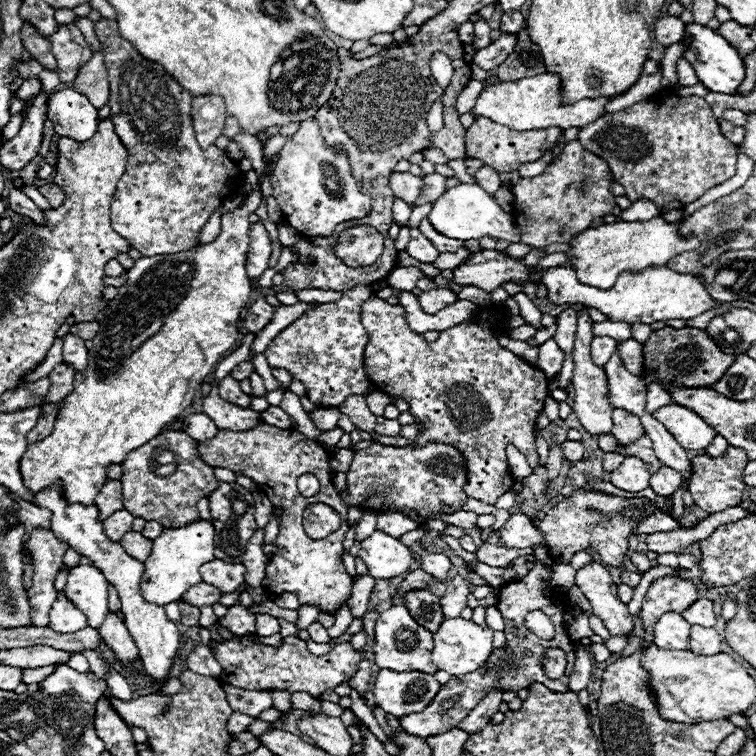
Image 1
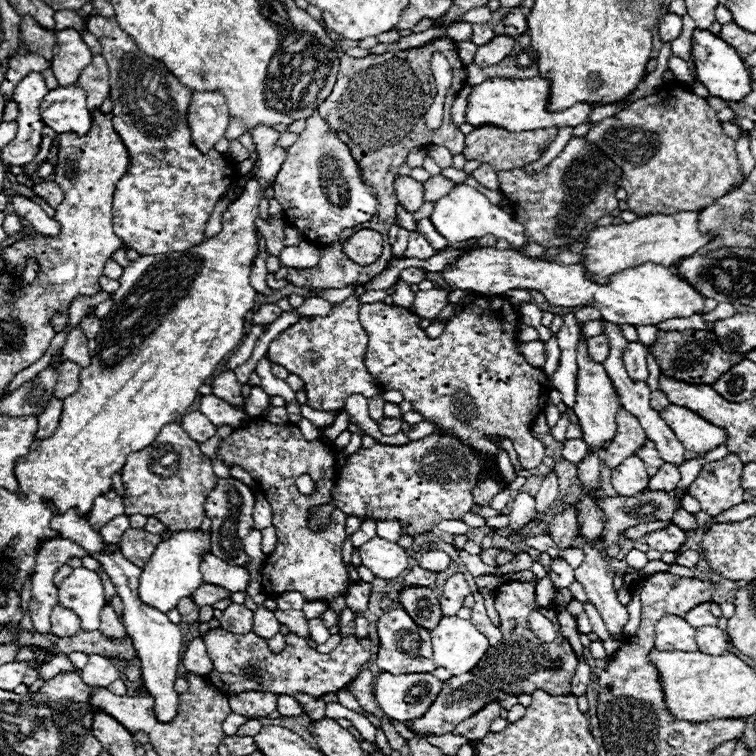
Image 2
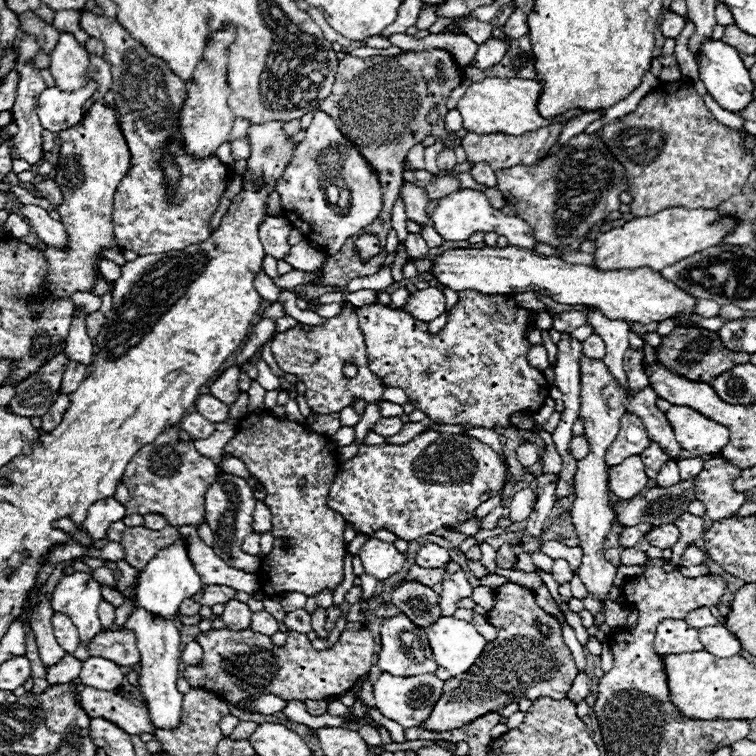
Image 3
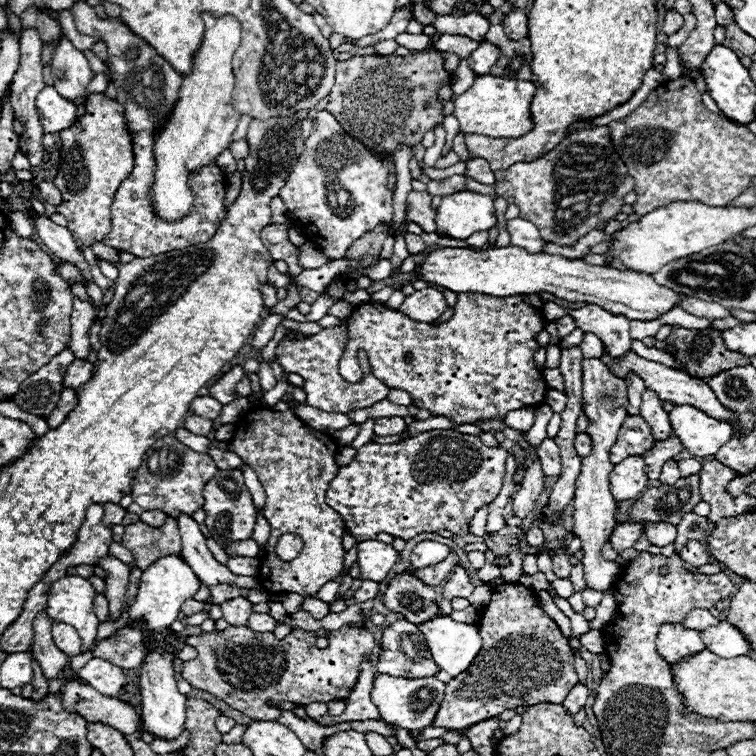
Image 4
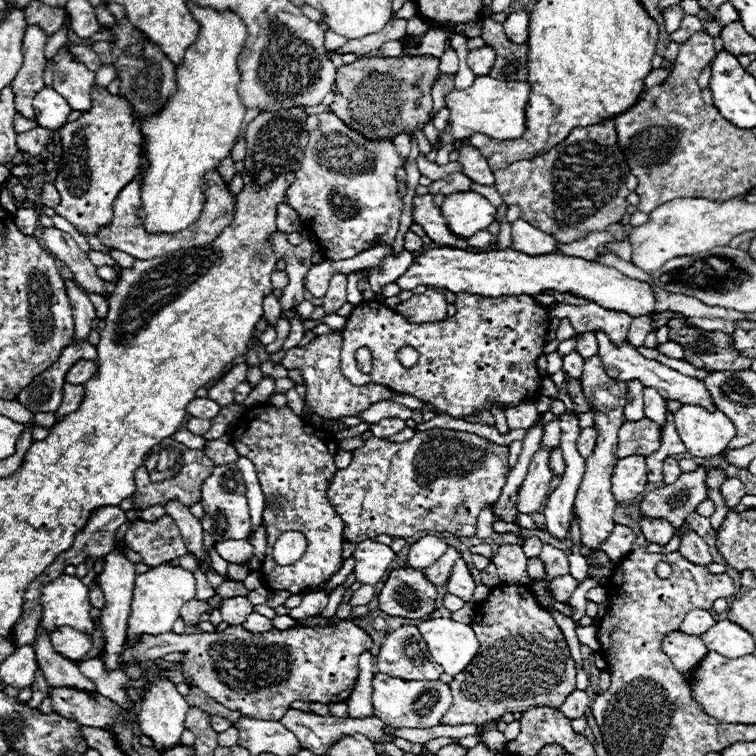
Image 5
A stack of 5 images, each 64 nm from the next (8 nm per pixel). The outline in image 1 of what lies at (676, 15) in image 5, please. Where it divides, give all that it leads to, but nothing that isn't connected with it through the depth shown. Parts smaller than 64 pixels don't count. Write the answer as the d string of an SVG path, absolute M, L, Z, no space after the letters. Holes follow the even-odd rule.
M664 16L656 22L654 34L656 34L656 40L664 48L668 48L668 46L672 46L684 38L684 22L676 16Z

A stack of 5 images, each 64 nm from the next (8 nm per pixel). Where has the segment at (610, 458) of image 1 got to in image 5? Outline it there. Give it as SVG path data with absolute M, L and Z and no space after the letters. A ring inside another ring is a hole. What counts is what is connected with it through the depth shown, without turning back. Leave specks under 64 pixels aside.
M644 418L636 422L624 422L618 432L616 460L632 454L648 456L648 452L656 452L658 446L660 446L660 430L652 420Z

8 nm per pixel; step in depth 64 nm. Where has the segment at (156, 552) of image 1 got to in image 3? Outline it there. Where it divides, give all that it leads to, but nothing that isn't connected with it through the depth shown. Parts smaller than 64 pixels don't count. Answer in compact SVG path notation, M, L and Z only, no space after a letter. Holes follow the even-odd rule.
M180 538L178 542L158 550L158 554L140 572L138 588L136 588L136 600L138 600L138 606L148 608L148 612L156 612L164 618L170 618L172 614L178 612L178 606L182 604L182 600L192 598L196 592L202 590L202 586L204 584L200 580L200 574L196 572L192 560L188 558L186 540Z

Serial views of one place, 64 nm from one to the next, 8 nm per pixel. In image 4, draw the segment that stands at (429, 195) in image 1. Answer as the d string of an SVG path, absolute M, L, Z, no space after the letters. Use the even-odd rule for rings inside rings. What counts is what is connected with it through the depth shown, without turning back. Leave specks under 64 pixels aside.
M460 174L444 178L444 180L430 180L428 182L430 196L448 196L448 194L454 194L460 190L464 190L464 176L460 176Z

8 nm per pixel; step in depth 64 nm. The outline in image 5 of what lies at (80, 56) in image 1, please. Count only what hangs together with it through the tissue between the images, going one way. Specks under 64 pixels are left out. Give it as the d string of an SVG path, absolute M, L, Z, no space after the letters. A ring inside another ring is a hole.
M58 52L54 58L54 90L60 92L72 110L86 112L90 108L90 92L94 86L94 72L86 64L70 58L62 58Z

